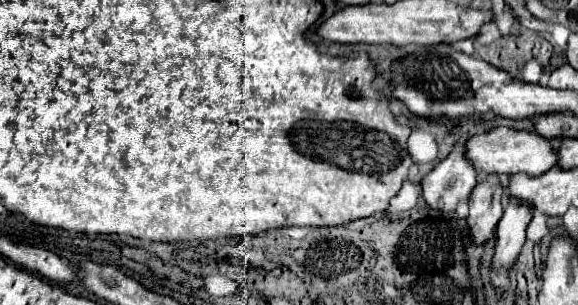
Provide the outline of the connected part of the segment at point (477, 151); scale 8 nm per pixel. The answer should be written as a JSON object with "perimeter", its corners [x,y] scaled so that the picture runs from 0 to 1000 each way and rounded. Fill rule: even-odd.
{"perimeter":[[[856,416],[839,436],[825,436],[804,462],[804,515],[818,534],[822,561],[839,567],[908,567],[908,574],[936,574],[960,534],[960,489],[964,469],[953,456],[943,456],[936,443],[915,436],[915,430],[891,430],[881,416]]]}

